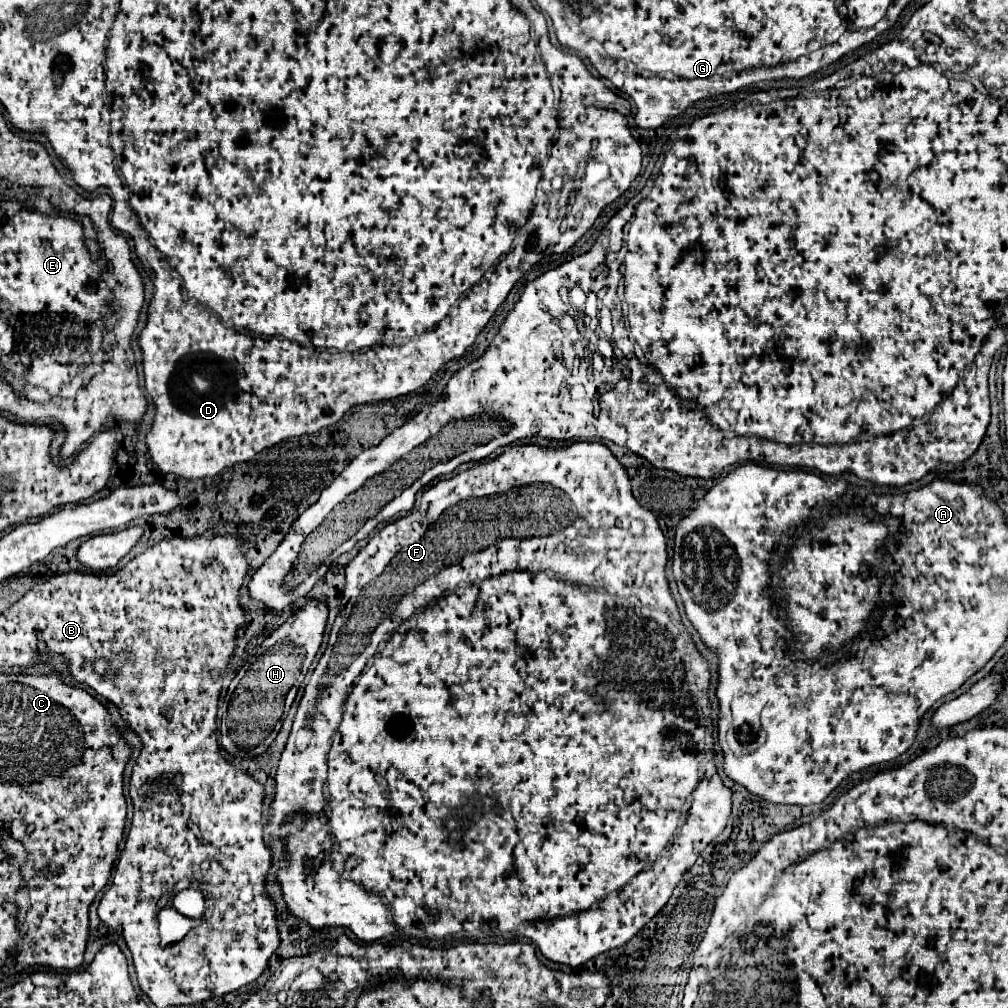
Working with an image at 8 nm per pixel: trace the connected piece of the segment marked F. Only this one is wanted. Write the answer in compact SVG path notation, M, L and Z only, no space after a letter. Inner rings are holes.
M574 442L574 444L570 444L570 446L560 446L560 448L546 448L546 446L540 446L540 444L518 444L518 446L510 446L510 448L506 448L496 460L490 460L490 462L480 462L480 464L474 464L472 468L468 468L468 470L464 470L464 472L460 472L460 474L456 474L454 478L450 478L450 480L440 480L440 482L436 482L434 486L430 486L430 488L426 488L424 492L422 492L422 502L420 502L420 508L418 510L414 510L414 512L410 512L408 516L404 516L404 518L398 518L398 520L394 520L394 522L388 522L386 526L382 526L382 530L374 536L374 538L370 538L370 542L366 544L366 548L362 548L358 554L356 554L356 558L352 558L350 562L348 562L348 566L346 566L346 586L344 586L344 592L342 592L342 606L340 606L340 614L336 616L336 622L334 622L334 626L332 626L332 630L330 630L330 640L328 640L328 646L326 646L326 652L322 654L322 658L320 658L320 662L318 662L318 666L314 668L314 672L312 672L312 676L310 676L310 680L308 680L308 684L306 684L306 688L304 688L304 696L302 696L302 700L300 700L300 704L298 704L298 712L296 712L296 716L294 716L294 724L292 724L292 730L290 730L290 738L288 738L288 742L286 742L286 748L284 748L284 752L282 752L282 756L280 756L280 764L278 764L278 772L276 772L276 794L274 794L274 802L270 804L270 818L268 818L268 826L266 826L266 830L270 832L270 836L272 838L280 838L282 840L282 844L284 844L284 854L282 854L282 868L276 872L276 884L280 886L280 890L282 890L282 898L284 898L284 902L286 902L286 906L288 906L288 912L294 916L294 918L298 918L298 920L304 920L306 924L310 924L314 930L320 930L320 928L326 928L326 926L344 926L344 928L350 928L356 936L358 936L358 940L362 940L362 942L374 942L374 940L380 940L380 938L384 938L384 936L390 936L396 928L406 928L406 926L418 926L418 928L422 928L426 934L430 934L430 936L434 936L434 938L448 938L448 936L456 936L458 932L462 932L464 930L464 934L466 936L470 936L470 938L474 938L474 940L478 940L478 938L482 938L482 934L484 936L492 936L492 934L504 934L504 932L512 932L512 930L516 930L516 928L524 928L522 930L522 936L526 936L526 938L530 938L538 948L540 948L540 952L542 952L542 956L544 958L548 958L548 960L552 960L552 962L558 962L558 964L566 964L566 966L572 966L572 968L578 968L578 966L582 966L582 964L586 964L588 960L592 960L592 958L596 958L598 954L602 954L602 952L608 952L608 950L614 950L614 948L620 948L620 946L624 946L632 936L636 936L664 906L666 906L666 902L670 900L670 896L672 896L672 890L678 886L678 882L680 882L680 878L694 866L694 862L696 862L696 858L700 856L700 852L716 838L716 836L720 836L722 834L722 830L726 828L726 824L728 824L728 818L730 818L730 810L732 810L732 792L730 792L730 788L726 788L724 784L722 784L722 778L718 776L718 772L716 772L716 766L712 766L712 764L706 764L704 768L702 768L702 778L698 776L698 768L700 768L700 762L704 760L704 756L706 756L706 752L704 752L704 738L706 738L706 728L704 728L704 722L706 722L706 710L710 708L710 698L708 698L708 690L710 690L710 664L708 664L708 660L698 652L698 648L696 648L696 644L694 644L694 640L692 640L692 636L688 634L688 630L686 630L686 626L684 626L684 622L682 622L682 618L680 618L680 612L678 612L677 604L673 598L672 590L670 590L669 582L666 578L666 564L668 564L668 546L666 546L666 538L664 538L664 534L662 534L662 530L660 530L660 526L658 526L658 520L656 520L656 516L650 512L650 510L646 510L646 508L642 508L640 504L638 504L638 500L632 496L632 490L630 490L630 478L628 478L628 472L626 472L626 468L616 460L616 456L610 452L610 448L606 446L606 444L600 444L600 442ZM542 526L548 526L550 530L554 530L554 534L550 534L550 536L538 536L538 528L542 528ZM578 532L586 532L586 536L578 536ZM578 584L582 584L582 586L588 586L588 588L598 588L598 590L604 590L604 592L596 592L596 590L586 590L586 588L580 588ZM390 594L404 594L402 598L400 598L400 616L396 618L396 620L392 620L392 622L398 622L398 626L396 626L396 630L390 634L390 638L388 638L388 642L386 640L382 640L382 632L386 632L392 624L390 624L390 614L386 616L386 620L376 628L376 612L390 612ZM402 616L406 616L408 620L404 620L404 622L400 622L400 618ZM358 640L378 640L378 648L382 648L382 644L384 644L384 648L382 650L378 650L376 654L374 654L374 658L372 658L372 662L370 662L370 666L366 668L366 662L368 662L368 654L358 646ZM326 754L328 754L328 792L330 792L330 798L328 798L328 806L330 806L330 820L328 820L328 824L330 824L330 828L332 828L332 834L331 832L327 834L328 836L323 838L317 838L316 834L315 836L305 842L298 842L300 840L300 836L298 836L298 832L294 832L294 834L282 834L282 826L286 826L286 824L290 824L290 818L294 816L294 814L298 814L300 810L322 810L324 808L324 784L326 784L326 772L322 772L322 764L326 764ZM692 792L694 792L694 798L692 798L692 806L690 806L690 816L688 816L688 820L686 820L686 824L682 826L682 828L678 828L678 822L680 822L680 816L682 816L682 808L684 808L684 802L692 796ZM334 836L334 840L336 840L336 846L338 846L338 852L340 852L340 856L344 858L344 868L346 868L346 872L348 872L348 876L350 876L350 880L354 880L354 882L350 882L350 880L344 880L336 870L332 870L332 866L330 864L322 864L320 862L322 858L325 855L329 855L332 852L332 845L334 844L334 840L332 838ZM298 844L305 844L305 849L302 850L302 848L298 848ZM536 920L548 920L548 922L552 922L554 920L554 924L532 924L530 928L526 928L530 922L536 922Z

